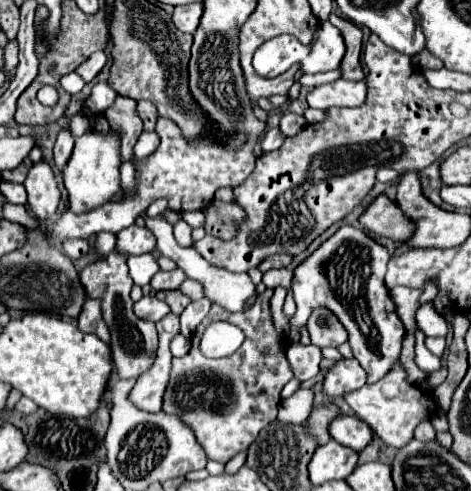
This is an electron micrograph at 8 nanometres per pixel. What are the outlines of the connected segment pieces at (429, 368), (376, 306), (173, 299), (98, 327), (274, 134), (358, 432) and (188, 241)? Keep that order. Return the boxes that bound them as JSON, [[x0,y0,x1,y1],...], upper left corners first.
[[414,328,442,372],[290,226,406,384],[156,290,190,316],[78,300,110,344],[262,128,286,152],[330,416,372,452],[174,220,192,246]]

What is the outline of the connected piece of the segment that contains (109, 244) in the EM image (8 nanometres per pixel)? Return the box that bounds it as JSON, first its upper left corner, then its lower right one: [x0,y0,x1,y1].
[95,232,116,256]

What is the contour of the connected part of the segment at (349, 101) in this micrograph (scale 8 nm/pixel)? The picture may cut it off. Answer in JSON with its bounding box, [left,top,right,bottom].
[308,78,366,110]

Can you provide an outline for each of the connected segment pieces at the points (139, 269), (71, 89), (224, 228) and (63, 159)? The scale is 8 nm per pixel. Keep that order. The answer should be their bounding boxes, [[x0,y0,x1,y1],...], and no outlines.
[[128,254,158,286],[60,72,85,95],[204,200,246,240],[54,128,74,170]]

